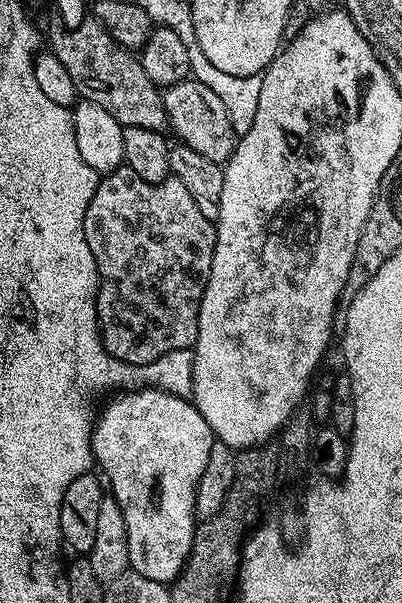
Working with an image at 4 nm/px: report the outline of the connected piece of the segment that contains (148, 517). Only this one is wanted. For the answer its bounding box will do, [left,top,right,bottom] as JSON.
[92,388,216,584]

